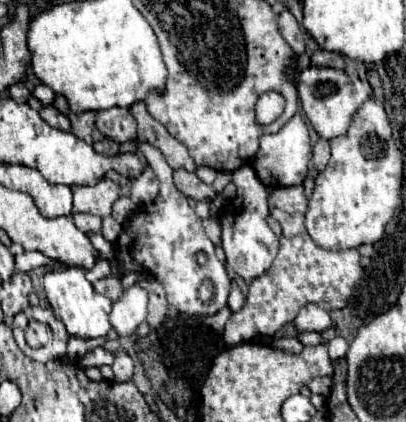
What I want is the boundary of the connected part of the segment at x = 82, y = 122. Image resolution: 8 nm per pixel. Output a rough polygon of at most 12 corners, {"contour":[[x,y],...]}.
{"contour":[[64,96],[52,104],[72,124],[72,134],[94,142],[96,112],[74,114]]}

